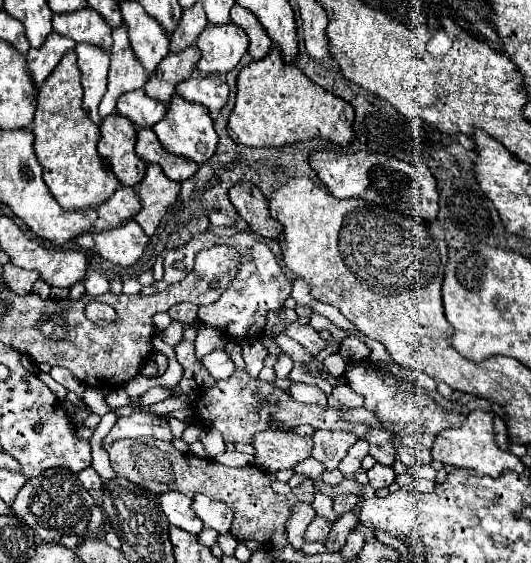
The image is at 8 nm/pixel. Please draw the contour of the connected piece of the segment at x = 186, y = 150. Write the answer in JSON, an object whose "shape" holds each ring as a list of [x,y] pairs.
{"shape":[[[177,93],[173,95],[173,99],[167,107],[165,119],[155,123],[153,131],[169,153],[193,159],[195,163],[207,161],[217,147],[217,133],[213,129],[213,119],[209,117],[209,111],[205,111],[205,107],[201,107],[197,103],[185,103],[185,99],[181,99]]]}

